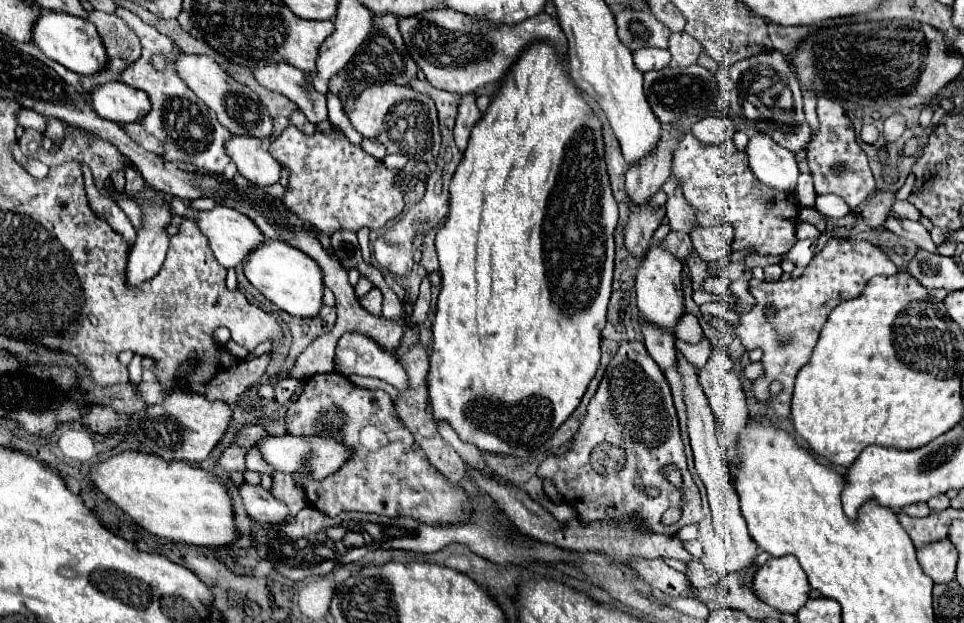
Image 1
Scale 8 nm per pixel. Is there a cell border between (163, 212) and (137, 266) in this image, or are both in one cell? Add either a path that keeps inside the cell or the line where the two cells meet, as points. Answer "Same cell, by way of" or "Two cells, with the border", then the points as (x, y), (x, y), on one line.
Same cell, by way of (138, 262)

